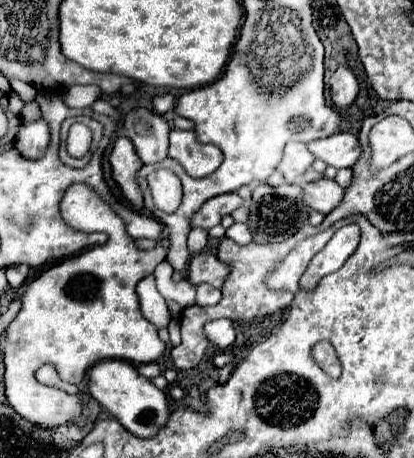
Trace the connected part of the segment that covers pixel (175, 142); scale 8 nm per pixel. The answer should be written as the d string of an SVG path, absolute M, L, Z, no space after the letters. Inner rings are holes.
M172 130L170 132L170 158L178 160L184 170L194 176L194 178L202 178L202 176L210 176L220 164L222 164L222 152L220 148L216 148L214 144L202 144L196 140L196 134L184 132L184 130Z

